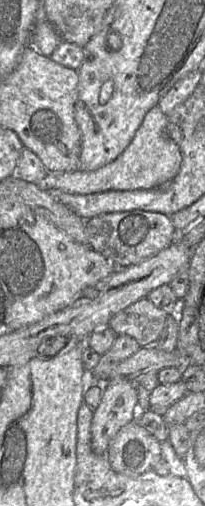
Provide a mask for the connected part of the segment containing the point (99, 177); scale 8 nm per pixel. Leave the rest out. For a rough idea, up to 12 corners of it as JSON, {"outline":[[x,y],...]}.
{"outline":[[158,106],[116,159],[48,172],[44,191],[149,190],[172,181],[181,150]]}

